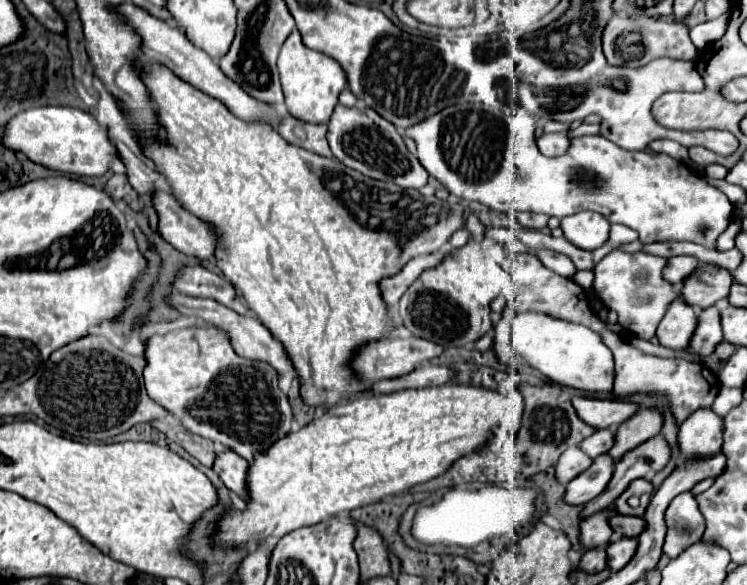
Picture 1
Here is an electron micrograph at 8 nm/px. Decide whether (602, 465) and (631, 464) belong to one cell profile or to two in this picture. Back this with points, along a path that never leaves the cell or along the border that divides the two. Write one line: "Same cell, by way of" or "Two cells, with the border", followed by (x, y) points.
Two cells, with the border (582, 507), (593, 498), (599, 496), (607, 488), (607, 484), (609, 484), (613, 477), (614, 462)

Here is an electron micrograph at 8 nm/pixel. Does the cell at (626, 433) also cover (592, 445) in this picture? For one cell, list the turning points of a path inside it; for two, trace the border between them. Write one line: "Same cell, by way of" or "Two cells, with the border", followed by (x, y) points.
Two cells, with the border (607, 453), (613, 447), (614, 444), (614, 437), (616, 432), (615, 428)

